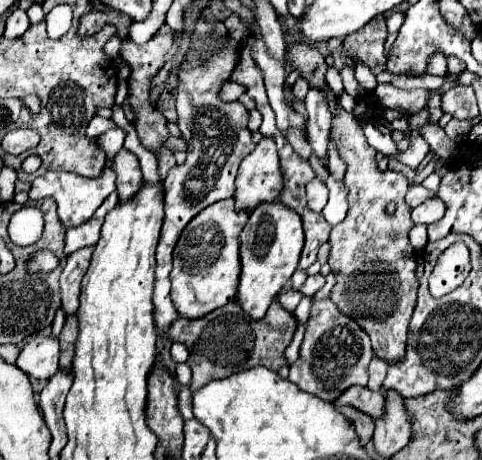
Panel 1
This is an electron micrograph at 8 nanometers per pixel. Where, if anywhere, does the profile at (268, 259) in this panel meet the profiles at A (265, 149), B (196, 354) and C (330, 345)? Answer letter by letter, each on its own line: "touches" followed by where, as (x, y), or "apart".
A: touches (260, 204)
B: touches (251, 316)
C: apart

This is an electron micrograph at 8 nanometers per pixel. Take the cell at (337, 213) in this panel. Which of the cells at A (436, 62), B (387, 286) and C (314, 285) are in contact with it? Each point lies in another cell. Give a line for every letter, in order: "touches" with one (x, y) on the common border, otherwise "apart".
A: apart
B: touches (347, 204)
C: apart

